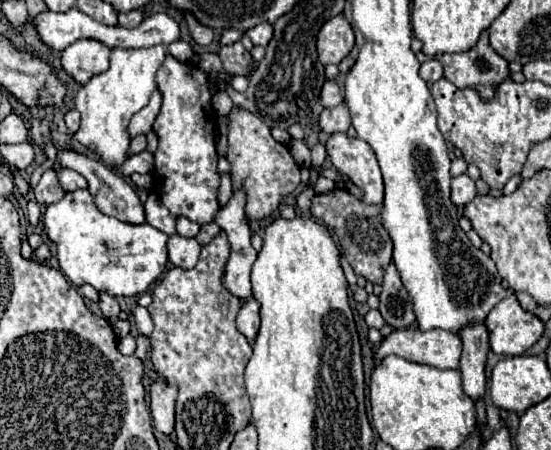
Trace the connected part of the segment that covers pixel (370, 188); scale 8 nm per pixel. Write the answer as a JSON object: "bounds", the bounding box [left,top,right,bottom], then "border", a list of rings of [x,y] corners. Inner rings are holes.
{"bounds":[327,133,383,203],"border":[[[333,133],[327,141],[327,153],[335,169],[363,191],[365,203],[383,203],[381,169],[373,149],[365,141],[351,139],[345,133]]]}

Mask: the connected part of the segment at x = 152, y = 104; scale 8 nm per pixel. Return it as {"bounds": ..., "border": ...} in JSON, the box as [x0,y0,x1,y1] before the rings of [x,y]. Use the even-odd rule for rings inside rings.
{"bounds":[127,91,161,139],"border":[[[155,91],[155,93],[151,95],[149,105],[143,107],[141,111],[137,111],[137,113],[131,117],[131,121],[129,121],[129,125],[127,125],[129,139],[135,139],[135,137],[141,135],[141,133],[147,135],[147,133],[151,131],[151,125],[153,125],[157,113],[159,113],[159,105],[161,105],[161,97],[159,97],[159,91]]]}

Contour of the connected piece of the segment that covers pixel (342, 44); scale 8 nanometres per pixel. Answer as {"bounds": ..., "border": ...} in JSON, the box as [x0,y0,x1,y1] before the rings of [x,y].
{"bounds":[317,15,355,65],"border":[[[343,15],[331,17],[323,23],[317,35],[317,55],[323,65],[339,63],[355,45],[355,35],[349,21]]]}

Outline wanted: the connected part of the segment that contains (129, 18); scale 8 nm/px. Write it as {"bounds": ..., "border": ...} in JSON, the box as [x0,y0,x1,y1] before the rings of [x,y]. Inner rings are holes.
{"bounds":[119,9,143,29],"border":[[[137,9],[137,11],[129,11],[129,13],[119,13],[119,25],[121,25],[121,27],[133,29],[133,27],[137,27],[141,21],[143,21],[143,13],[141,13],[139,9]]]}

